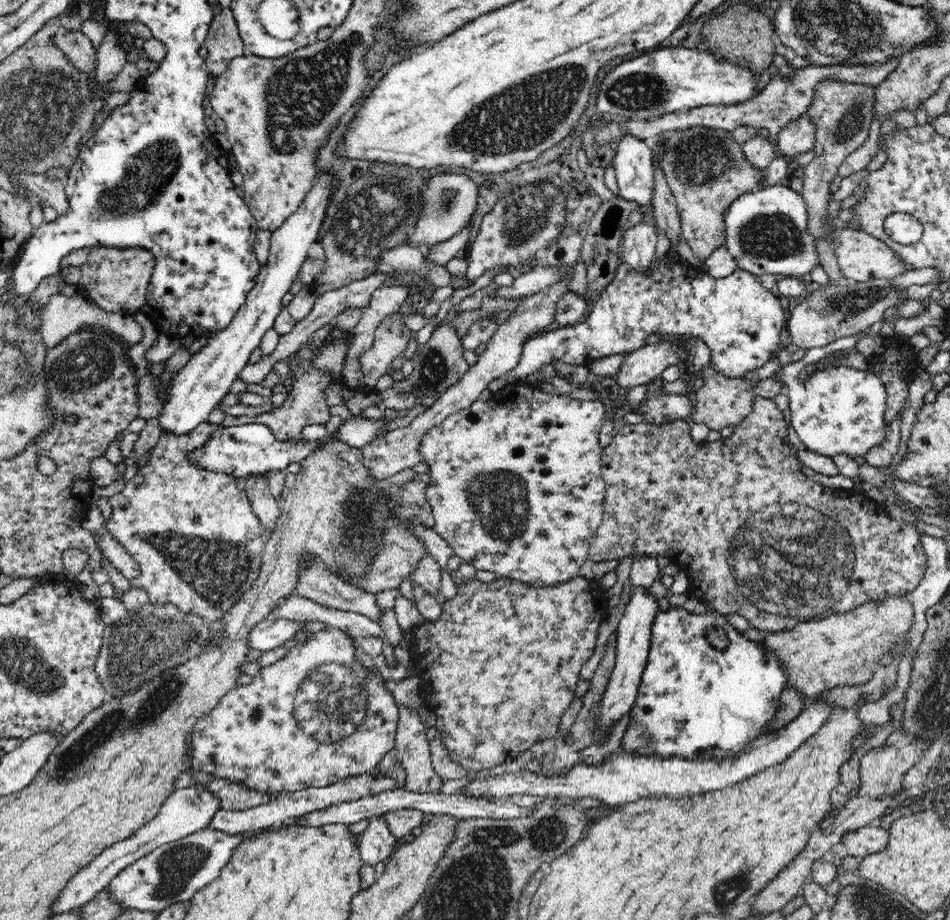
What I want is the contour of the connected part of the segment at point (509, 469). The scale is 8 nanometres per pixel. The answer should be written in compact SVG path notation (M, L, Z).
M518 382L511 388L504 388L499 393L493 393L487 401L478 399L468 408L447 416L437 427L431 428L422 440L420 446L423 462L430 464L429 475L431 483L427 488L427 497L432 507L434 524L432 528L445 538L453 548L456 559L475 566L477 570L490 570L500 577L509 577L520 583L541 583L545 586L555 586L579 577L580 567L587 561L591 540L595 537L601 525L604 509L606 483L601 475L601 460L603 448L600 447L600 429L604 424L604 405L600 401L581 401L572 399L567 394L552 395L544 393L538 387Z

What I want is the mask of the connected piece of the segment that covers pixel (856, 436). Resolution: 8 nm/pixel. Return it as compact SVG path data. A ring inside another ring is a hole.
M842 365L828 366L810 376L794 378L794 366L781 370L782 380L789 398L791 423L807 450L833 457L837 454L855 459L865 457L875 446L886 442L890 436L885 420L888 393L886 385L869 371L856 370Z

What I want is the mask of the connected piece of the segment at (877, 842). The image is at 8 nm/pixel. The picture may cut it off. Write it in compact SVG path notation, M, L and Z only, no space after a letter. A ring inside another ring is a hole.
M875 823L860 831L846 833L841 840L848 850L848 855L859 859L878 854L877 852L886 848L888 841L889 832Z

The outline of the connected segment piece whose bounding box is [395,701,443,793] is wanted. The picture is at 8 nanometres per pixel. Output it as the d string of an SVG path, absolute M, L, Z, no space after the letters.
M396 701L396 705L398 705L398 726L397 726L397 730L396 730L395 747L397 748L397 757L399 758L399 763L404 768L406 775L407 775L406 776L406 789L408 791L418 792L418 793L440 793L442 791L443 780L440 779L440 777L438 777L438 774L434 770L434 767L432 766L432 763L431 763L431 752L429 749L429 740L426 738L426 730L427 729L424 726L424 723L422 722L420 717L418 717L418 713L417 713L416 709L410 710L409 708L406 708L403 704L397 704L397 701Z

